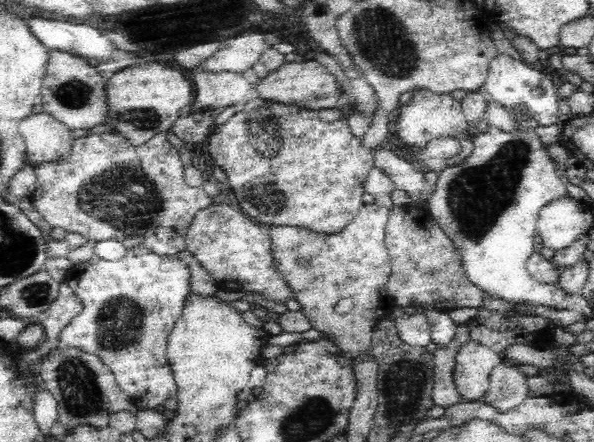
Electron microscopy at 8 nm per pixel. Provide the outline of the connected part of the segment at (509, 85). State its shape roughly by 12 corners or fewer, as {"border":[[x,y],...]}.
{"border":[[497,49],[486,96],[506,110],[528,103],[540,126],[558,122],[556,86]]}

